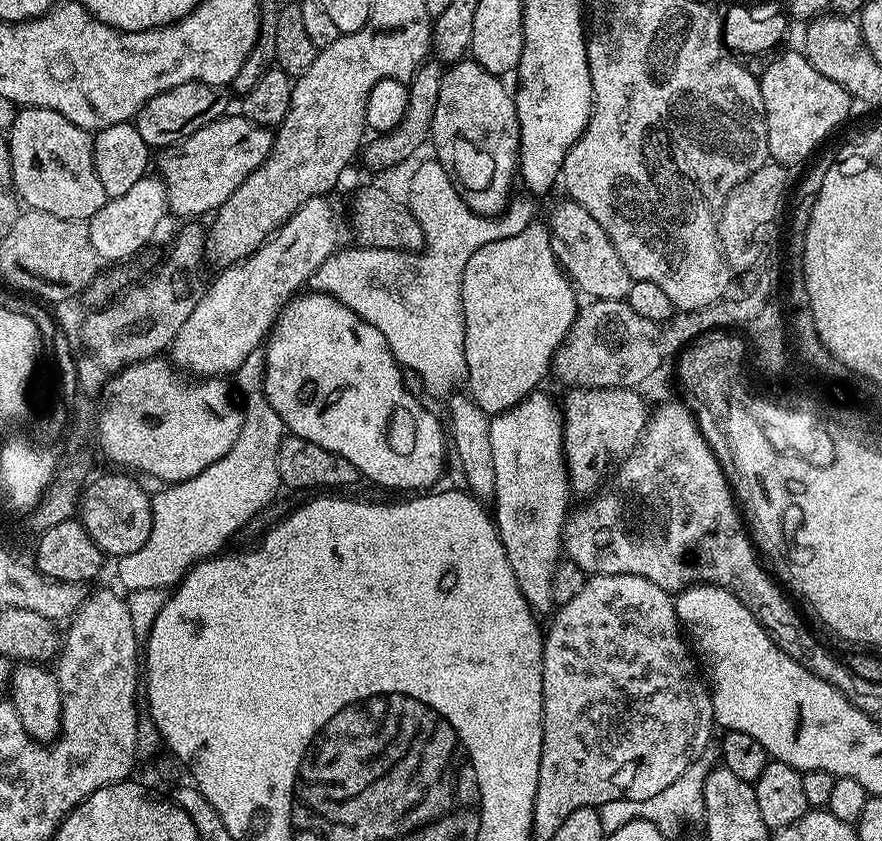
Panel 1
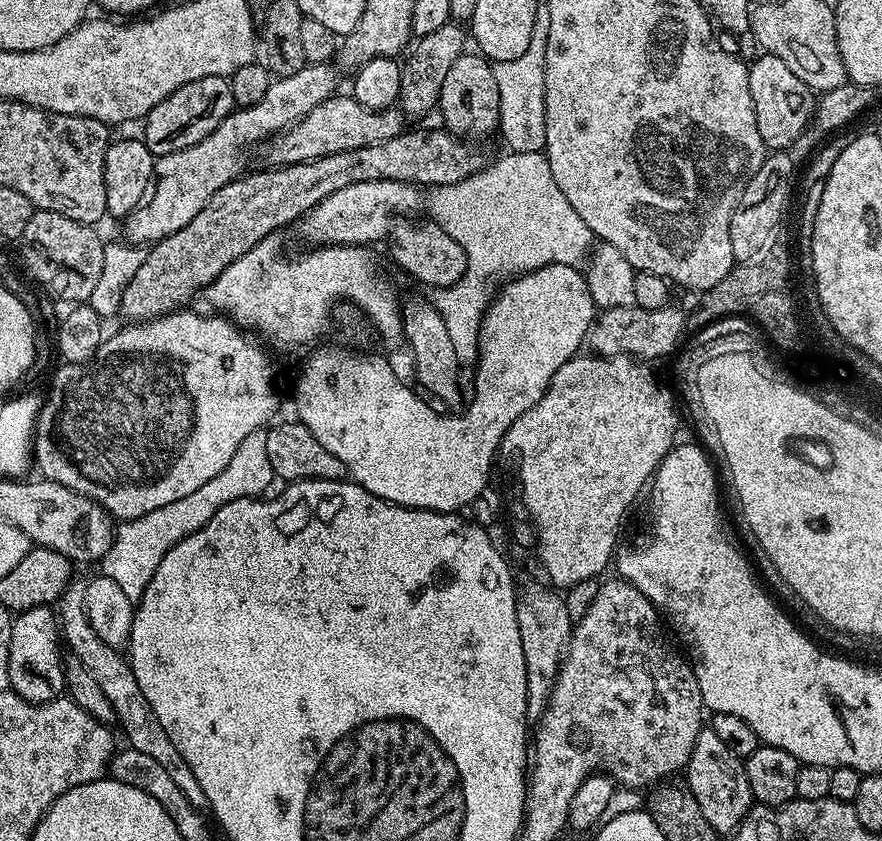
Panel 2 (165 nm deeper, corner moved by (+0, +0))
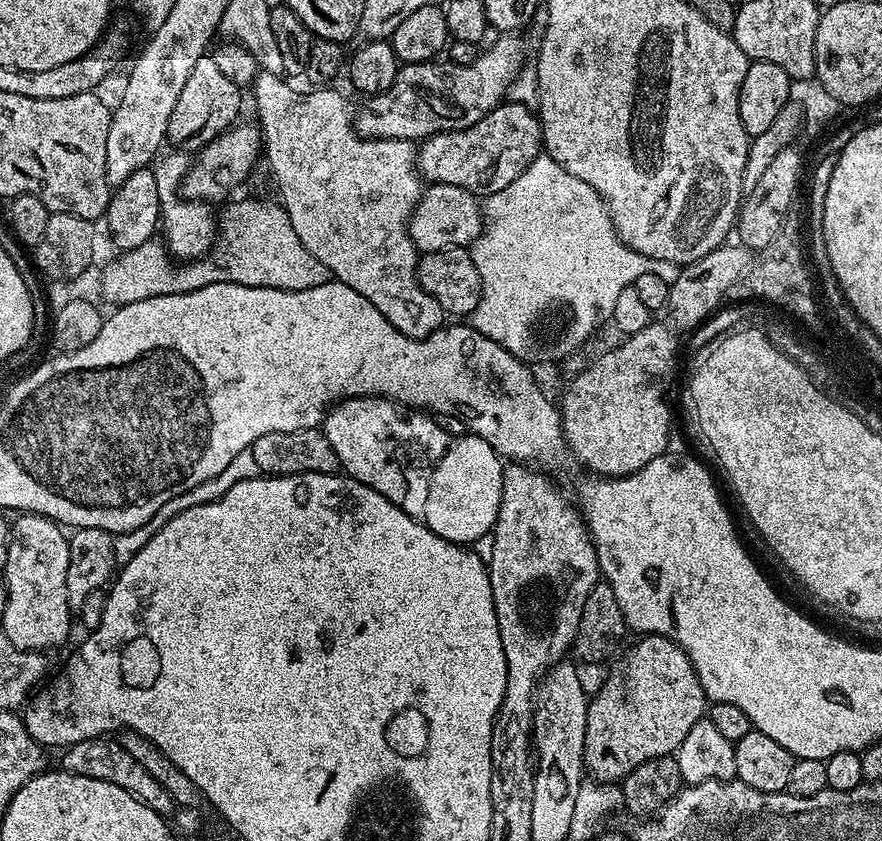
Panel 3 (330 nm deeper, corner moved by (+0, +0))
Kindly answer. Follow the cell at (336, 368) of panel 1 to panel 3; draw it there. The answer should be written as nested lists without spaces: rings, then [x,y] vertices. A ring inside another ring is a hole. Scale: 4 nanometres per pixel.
[[[356,396],[352,400],[343,399],[333,404],[328,410],[328,415],[324,417],[322,430],[326,434],[330,446],[334,446],[334,454],[338,454],[341,469],[353,480],[370,486],[378,494],[382,494],[387,500],[394,502],[407,516],[413,516],[415,520],[419,520],[420,523],[426,525],[431,532],[438,534],[438,538],[449,540],[452,544],[472,546],[475,545],[475,540],[482,539],[484,535],[487,537],[495,529],[498,510],[502,502],[505,465],[502,463],[502,457],[490,446],[490,442],[471,434],[455,436],[454,433],[447,432],[442,425],[435,424],[435,422],[440,423],[433,419],[431,415],[415,408],[406,408],[403,404],[396,403],[395,400],[384,400],[381,396]]]

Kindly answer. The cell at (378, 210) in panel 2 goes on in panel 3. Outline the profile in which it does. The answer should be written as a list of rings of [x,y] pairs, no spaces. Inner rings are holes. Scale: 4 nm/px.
[[[428,184],[408,220],[408,233],[416,243],[417,253],[441,252],[447,248],[468,248],[484,231],[485,223],[481,201],[474,193],[462,190],[462,186]]]

